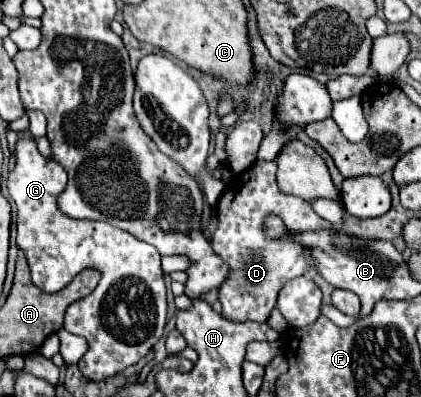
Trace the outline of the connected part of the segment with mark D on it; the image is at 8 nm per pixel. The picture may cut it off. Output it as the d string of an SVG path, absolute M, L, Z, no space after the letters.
M254 163L244 173L234 175L228 181L226 191L222 193L216 217L218 217L218 229L212 239L212 249L232 267L232 275L228 277L228 283L220 287L220 303L222 303L222 315L224 319L232 323L244 323L244 321L258 321L266 323L272 309L276 307L276 297L280 287L298 275L304 275L308 265L308 249L298 243L290 241L272 241L264 239L262 225L264 215L280 215L284 219L284 225L290 231L312 231L312 229L334 229L332 223L320 219L308 201L296 195L286 195L278 189L274 179L276 163Z

